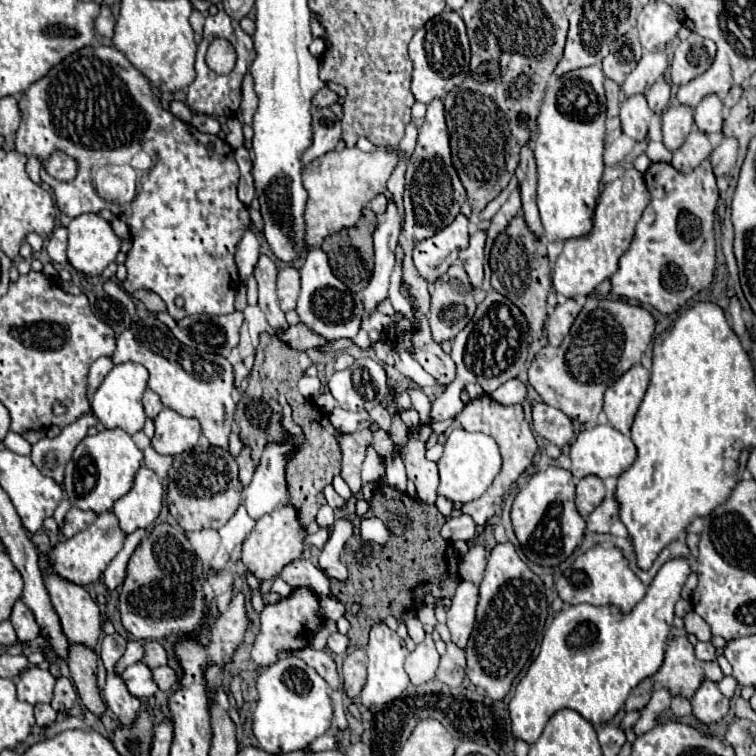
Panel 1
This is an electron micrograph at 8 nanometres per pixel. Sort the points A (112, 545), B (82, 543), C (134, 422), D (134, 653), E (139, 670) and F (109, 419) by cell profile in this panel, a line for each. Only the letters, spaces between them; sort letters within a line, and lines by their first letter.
A B
C F
D
E

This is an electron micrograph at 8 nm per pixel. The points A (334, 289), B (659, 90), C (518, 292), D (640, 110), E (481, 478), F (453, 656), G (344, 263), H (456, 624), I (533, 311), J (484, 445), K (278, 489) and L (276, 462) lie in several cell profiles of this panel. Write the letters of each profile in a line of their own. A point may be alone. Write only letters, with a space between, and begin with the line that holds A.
A
B
C I
D
E J
F
G
H
K L

